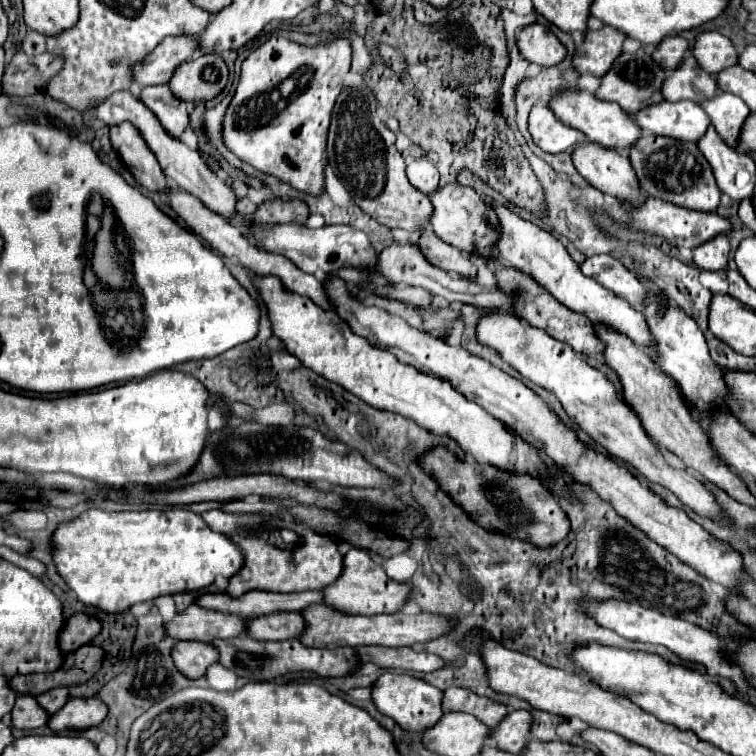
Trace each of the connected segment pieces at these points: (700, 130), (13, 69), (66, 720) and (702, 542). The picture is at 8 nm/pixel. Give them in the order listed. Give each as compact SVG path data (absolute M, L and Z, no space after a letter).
M689 100L647 106L635 114L635 120L643 132L691 142L697 142L711 126L705 110Z
M17 50L11 64L5 68L3 76L3 90L11 96L29 96L45 92L47 82L55 72L59 72L63 60L53 54L41 56L27 56L25 52Z
M69 698L67 704L49 718L53 732L63 730L87 730L99 726L109 708L99 698Z
M339 278L327 280L325 290L335 308L339 310L339 316L351 326L355 334L367 338L375 348L393 352L399 362L411 364L423 374L451 382L457 392L477 402L497 420L501 420L507 428L517 432L523 440L537 446L557 468L573 476L573 480L579 480L579 484L595 488L595 492L599 492L599 496L603 496L603 500L607 500L615 508L615 512L619 512L619 516L631 520L631 524L647 532L651 540L667 548L673 556L695 568L699 574L707 576L709 580L721 584L727 590L735 590L735 584L741 584L743 568L741 568L741 554L737 550L733 550L727 542L721 542L711 534L707 534L707 530L701 528L697 522L693 522L683 508L669 506L661 496L651 492L649 486L641 482L635 474L631 474L625 466L619 466L613 458L595 450L593 446L583 444L575 436L575 432L571 432L559 420L553 408L541 396L529 390L521 380L511 378L509 374L495 368L487 360L469 354L463 346L451 346L441 338L411 328L403 318L393 316L387 310L365 306L359 298L353 298L347 292L345 282Z

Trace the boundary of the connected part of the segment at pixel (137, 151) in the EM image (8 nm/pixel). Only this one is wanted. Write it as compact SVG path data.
M125 122L119 126L111 126L109 140L111 140L113 148L119 152L121 160L125 162L129 172L133 174L133 178L141 186L145 186L147 190L153 190L153 192L161 192L161 190L165 192L165 188L169 186L167 178L161 172L161 166L159 166L155 154L143 140L141 132L133 128L133 124Z

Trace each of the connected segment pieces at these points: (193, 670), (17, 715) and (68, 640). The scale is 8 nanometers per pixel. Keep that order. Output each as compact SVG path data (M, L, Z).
M183 640L173 648L171 656L179 672L183 672L191 680L201 678L211 664L219 662L219 650L213 644L205 644L205 642Z
M27 694L17 696L17 702L11 714L13 714L13 726L19 730L41 728L47 724L47 718L49 718L49 714L43 708L39 708L37 700Z
M77 612L65 622L65 628L59 634L59 648L65 654L75 652L75 648L89 644L99 632L101 632L101 622L95 616Z

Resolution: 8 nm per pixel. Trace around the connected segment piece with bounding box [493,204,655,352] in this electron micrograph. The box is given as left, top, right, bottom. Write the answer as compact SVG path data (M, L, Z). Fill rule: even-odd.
M493 204L499 222L501 222L501 240L499 240L499 256L507 266L513 266L521 270L523 274L529 274L537 284L541 284L555 300L561 300L563 306L567 306L573 312L585 314L593 324L607 324L607 328L619 328L619 332L627 332L635 344L645 348L647 352L655 350L655 338L651 336L647 328L647 320L643 320L641 312L635 312L621 296L615 296L613 292L607 292L601 284L595 280L583 276L577 262L567 254L565 246L547 230L539 228L537 224L519 218L509 208L497 208Z

